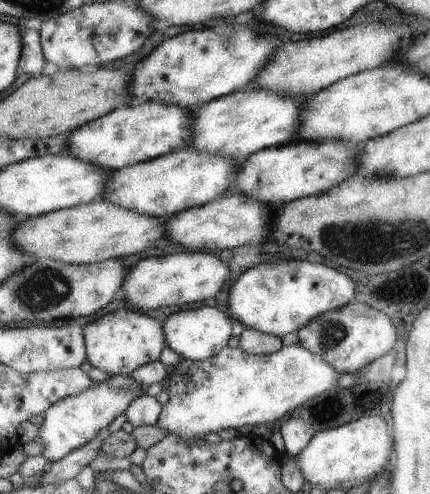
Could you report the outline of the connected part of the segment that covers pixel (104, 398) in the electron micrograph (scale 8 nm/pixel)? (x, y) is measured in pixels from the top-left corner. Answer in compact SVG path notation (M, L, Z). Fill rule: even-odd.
M110 375L106 381L97 381L86 391L68 396L56 402L46 411L44 422L39 430L39 438L44 442L45 452L42 454L51 463L65 458L71 451L85 446L90 440L95 439L103 430L131 406L133 400L142 394L140 384L133 380L132 375Z

